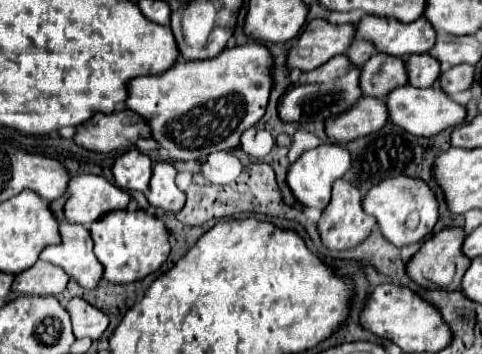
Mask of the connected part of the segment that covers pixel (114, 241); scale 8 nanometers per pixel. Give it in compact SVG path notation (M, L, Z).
M121 209L103 215L91 225L95 241L95 255L103 265L103 277L111 283L133 283L155 273L171 253L171 233L159 217L149 215L145 209Z

